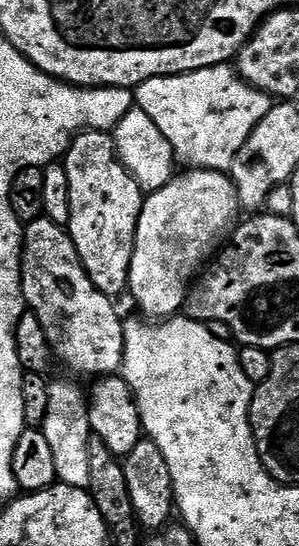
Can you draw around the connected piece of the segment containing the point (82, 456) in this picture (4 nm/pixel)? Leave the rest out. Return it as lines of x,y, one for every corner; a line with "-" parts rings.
52,380
48,386
46,418
42,425
46,442
54,454
56,479
66,486
87,490
90,486
90,446
88,440
93,435
88,417
88,397
85,389
80,389
72,380

